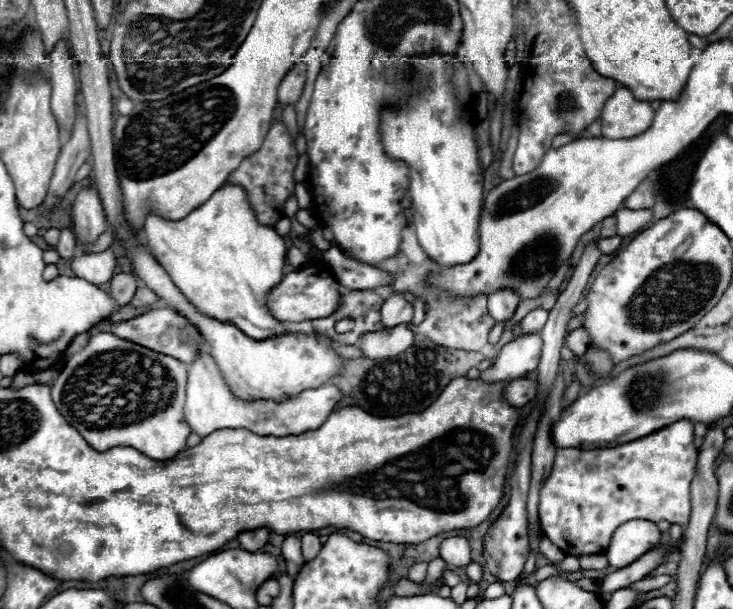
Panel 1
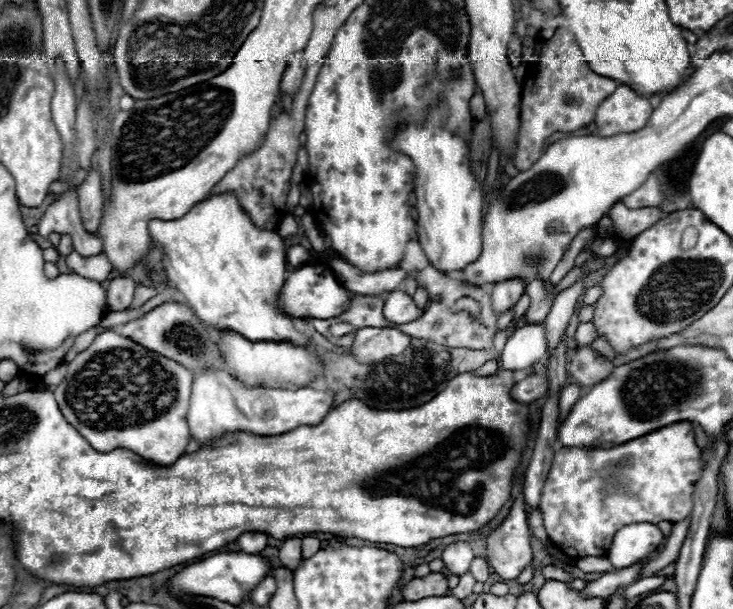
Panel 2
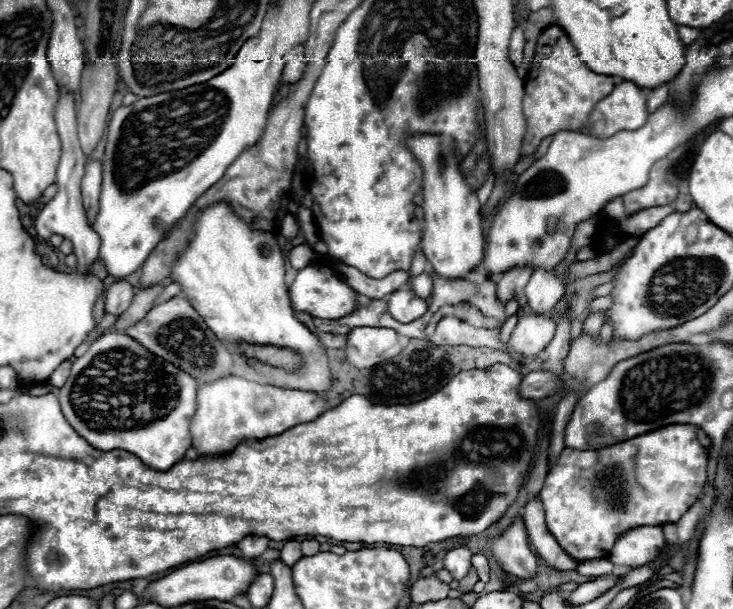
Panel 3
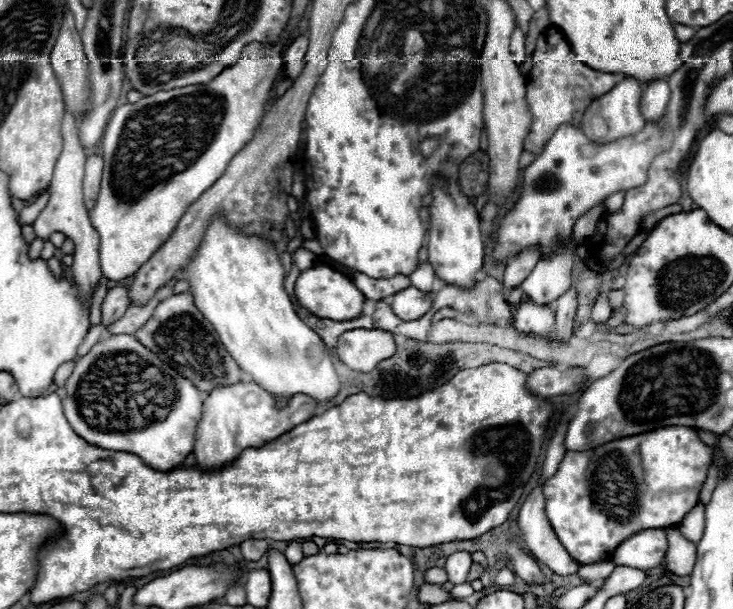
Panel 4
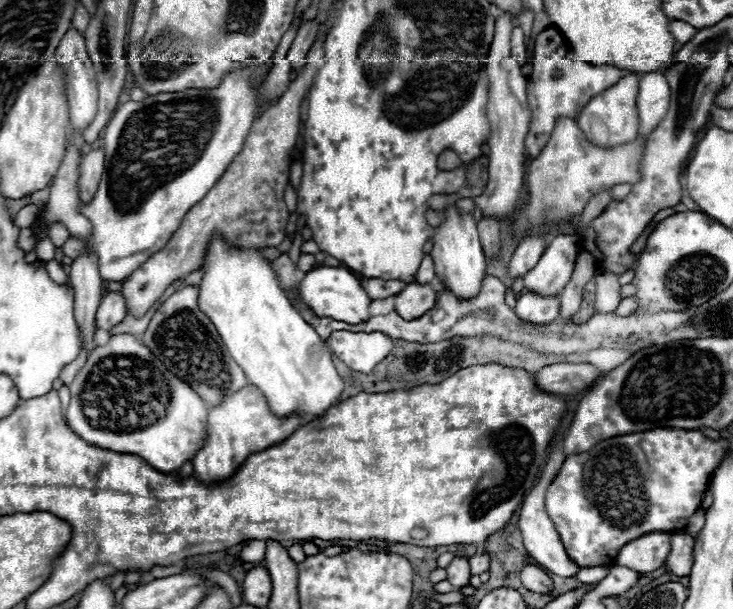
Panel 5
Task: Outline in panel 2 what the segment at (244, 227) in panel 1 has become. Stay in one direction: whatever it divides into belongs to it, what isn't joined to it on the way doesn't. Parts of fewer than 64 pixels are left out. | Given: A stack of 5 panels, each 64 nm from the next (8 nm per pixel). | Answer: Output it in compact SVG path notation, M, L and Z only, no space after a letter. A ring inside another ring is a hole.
M224 192L196 204L180 220L150 220L148 232L152 246L162 248L162 268L168 280L184 296L194 314L214 328L230 328L240 332L252 342L272 340L282 342L290 340L294 344L310 344L310 338L298 334L292 326L292 320L278 310L278 294L286 280L286 246L282 236L274 230L262 230L254 226L248 212L240 206L234 192Z

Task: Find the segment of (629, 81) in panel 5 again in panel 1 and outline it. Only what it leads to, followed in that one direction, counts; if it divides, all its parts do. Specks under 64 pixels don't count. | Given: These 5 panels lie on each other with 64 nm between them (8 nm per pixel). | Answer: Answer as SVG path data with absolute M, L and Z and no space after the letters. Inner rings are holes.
M620 88L604 104L600 120L604 138L634 138L652 126L654 108L650 102L636 100L628 88Z

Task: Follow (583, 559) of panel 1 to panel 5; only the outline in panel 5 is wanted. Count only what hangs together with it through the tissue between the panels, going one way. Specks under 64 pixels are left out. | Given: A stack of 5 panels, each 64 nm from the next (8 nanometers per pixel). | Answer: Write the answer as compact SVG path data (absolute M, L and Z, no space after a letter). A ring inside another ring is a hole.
M592 566L592 568L582 568L576 574L576 578L584 584L598 584L608 572L610 572L610 566Z

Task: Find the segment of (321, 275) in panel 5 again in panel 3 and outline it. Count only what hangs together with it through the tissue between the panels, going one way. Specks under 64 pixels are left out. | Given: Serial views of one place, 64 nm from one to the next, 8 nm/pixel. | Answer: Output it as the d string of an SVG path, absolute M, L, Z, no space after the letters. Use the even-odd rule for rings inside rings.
M306 266L298 270L294 282L288 288L288 298L290 298L290 306L296 312L306 312L322 320L336 320L340 316L350 314L356 308L356 292L352 292L352 288L348 288L348 284L344 284L344 280L340 280L340 276L332 272L332 268L324 268L324 266L322 268Z

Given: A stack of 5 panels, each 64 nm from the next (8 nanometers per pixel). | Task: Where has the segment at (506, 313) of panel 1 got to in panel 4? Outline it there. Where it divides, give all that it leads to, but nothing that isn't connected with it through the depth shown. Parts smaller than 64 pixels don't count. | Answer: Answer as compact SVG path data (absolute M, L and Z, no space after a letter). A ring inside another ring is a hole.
M530 246L522 254L514 256L508 262L506 272L504 272L504 278L502 278L504 290L512 290L512 288L520 286L530 276L530 272L532 272L532 268L536 266L538 260L540 260L540 254L538 254L538 248L536 246Z

